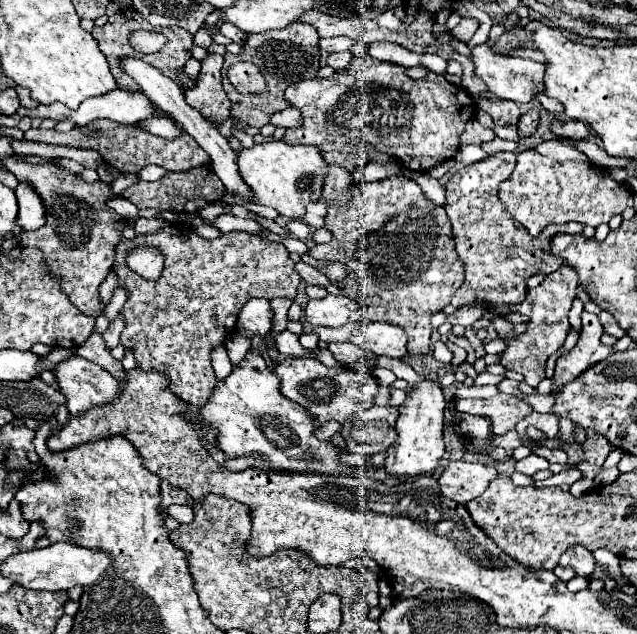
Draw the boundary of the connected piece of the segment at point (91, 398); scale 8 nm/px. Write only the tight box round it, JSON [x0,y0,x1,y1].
[56,355,120,415]

